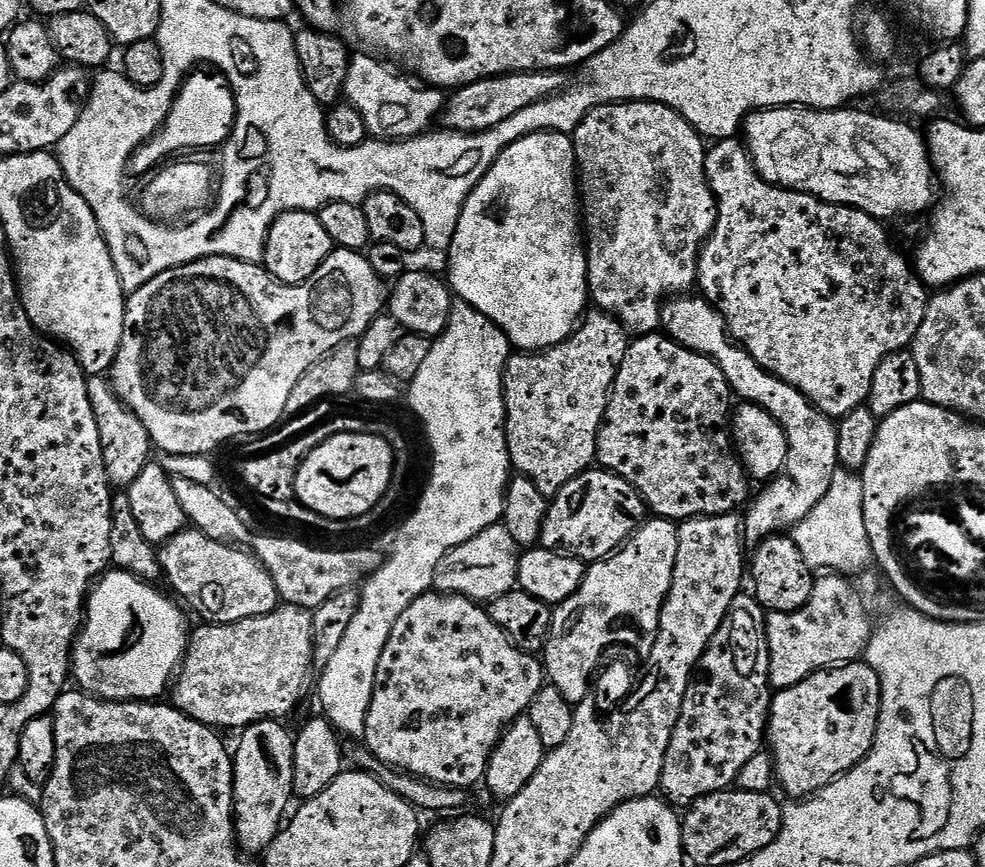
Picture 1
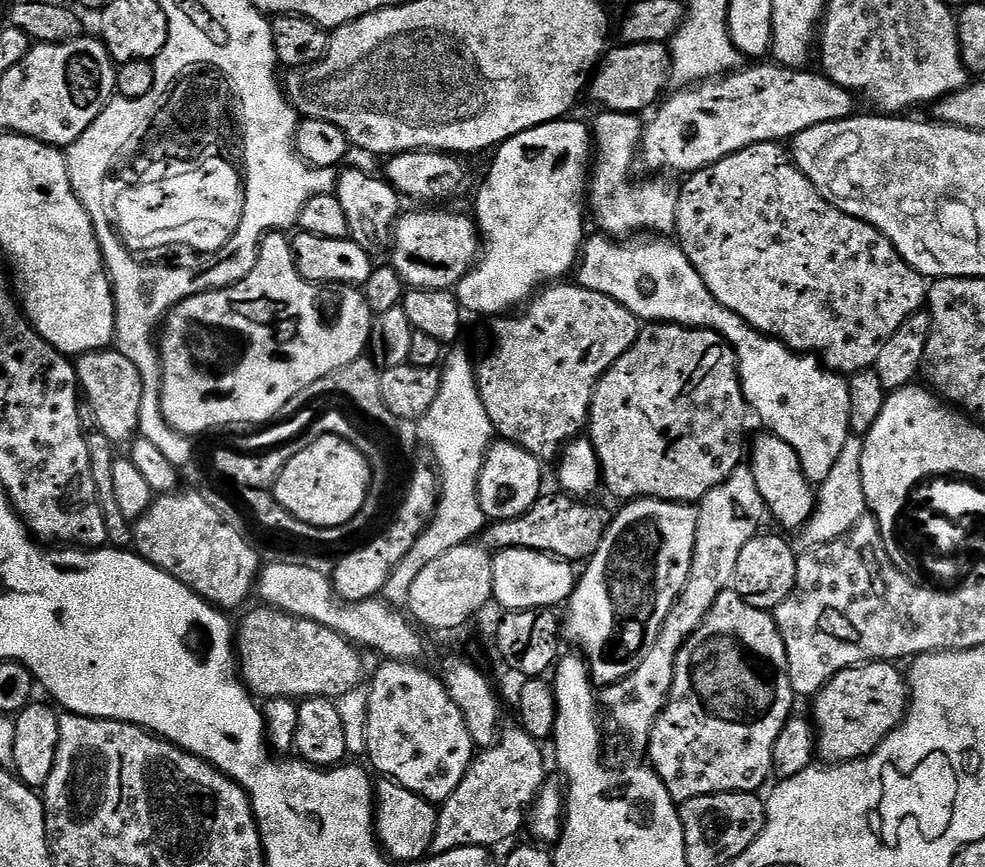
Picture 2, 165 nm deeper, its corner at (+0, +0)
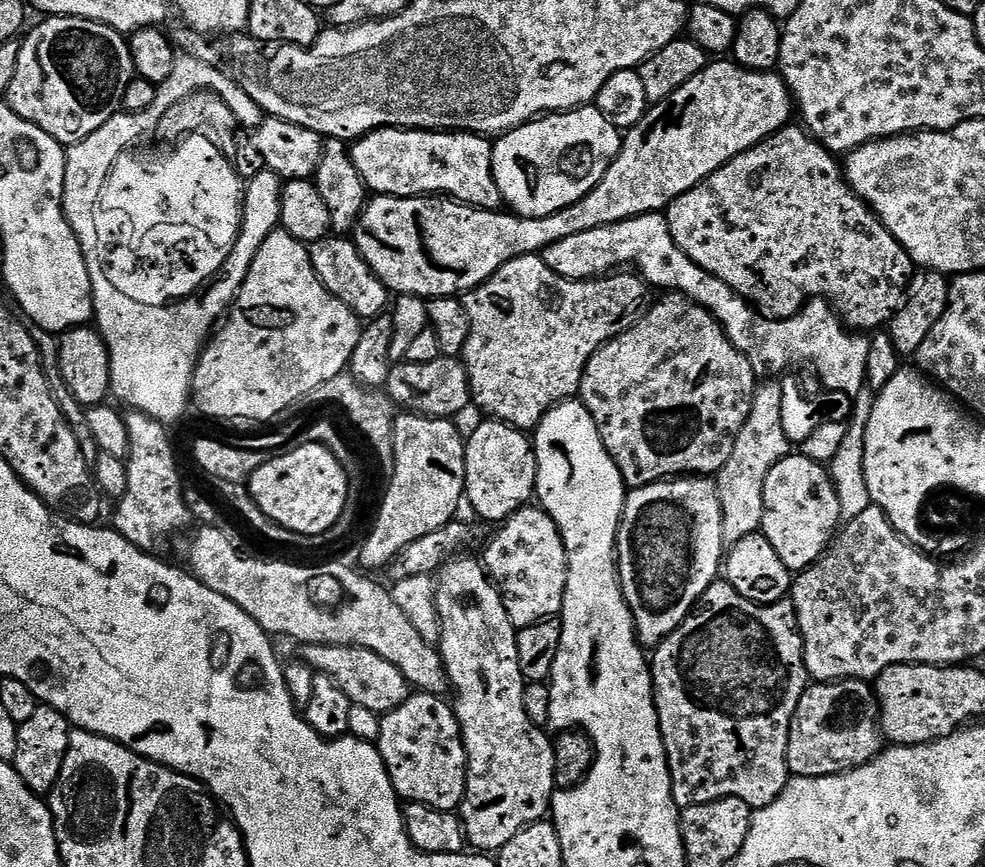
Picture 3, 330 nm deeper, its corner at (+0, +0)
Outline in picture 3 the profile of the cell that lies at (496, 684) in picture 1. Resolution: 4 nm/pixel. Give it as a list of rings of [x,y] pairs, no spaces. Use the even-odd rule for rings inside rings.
[[[427,694],[408,695],[402,706],[380,716],[378,747],[390,774],[390,782],[401,801],[456,812],[464,801],[468,755],[453,705],[446,701]]]

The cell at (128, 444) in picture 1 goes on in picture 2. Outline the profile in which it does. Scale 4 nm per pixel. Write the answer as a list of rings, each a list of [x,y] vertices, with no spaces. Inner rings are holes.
[[[118,350],[87,352],[75,361],[75,365],[76,379],[82,389],[87,411],[88,408],[92,411],[98,431],[115,446],[121,446],[124,443],[127,445],[137,439],[140,430],[142,398],[146,387],[146,381],[140,377],[141,365]]]

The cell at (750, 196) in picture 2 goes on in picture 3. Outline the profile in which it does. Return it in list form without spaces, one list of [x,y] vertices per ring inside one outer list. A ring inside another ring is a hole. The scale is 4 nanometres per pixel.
[[[789,126],[783,128],[781,132],[767,136],[760,144],[756,144],[750,150],[738,154],[730,162],[726,162],[721,168],[714,170],[714,174],[707,176],[698,186],[686,190],[675,202],[669,204],[666,215],[670,234],[674,238],[674,242],[678,242],[678,246],[684,253],[695,264],[702,266],[702,270],[706,270],[710,274],[714,274],[714,278],[726,282],[726,286],[730,286],[743,300],[747,300],[756,311],[761,312],[763,316],[770,317],[771,320],[785,320],[791,316],[796,316],[809,300],[823,298],[838,306],[842,313],[843,323],[849,329],[868,330],[864,328],[872,328],[871,330],[880,330],[891,321],[896,311],[908,299],[908,284],[914,275],[912,259],[908,257],[904,247],[896,241],[894,234],[890,234],[890,230],[880,220],[880,217],[849,186],[842,171],[841,161],[829,152],[819,140],[809,135],[803,127]]]

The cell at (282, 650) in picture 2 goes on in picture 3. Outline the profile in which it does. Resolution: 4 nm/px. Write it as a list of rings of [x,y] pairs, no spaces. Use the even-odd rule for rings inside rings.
[[[306,644],[299,650],[299,659],[317,673],[338,682],[338,686],[342,686],[342,694],[346,694],[346,698],[350,698],[353,705],[359,706],[363,711],[377,714],[389,712],[402,706],[404,699],[410,695],[410,685],[402,670],[386,662],[386,658],[378,658],[374,650],[333,644]]]

